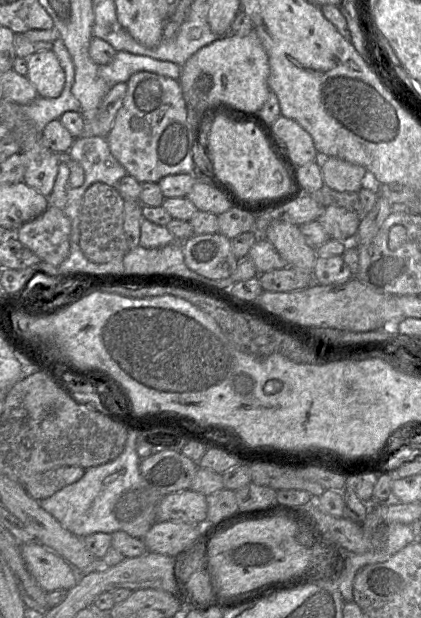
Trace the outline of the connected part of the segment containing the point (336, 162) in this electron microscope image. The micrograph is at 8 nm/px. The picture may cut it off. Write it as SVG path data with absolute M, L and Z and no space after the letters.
M317 151L316 161L321 167L324 185L339 192L358 192L367 183L367 170L361 166L348 161L328 157Z

